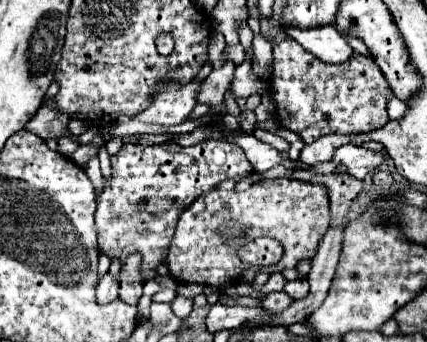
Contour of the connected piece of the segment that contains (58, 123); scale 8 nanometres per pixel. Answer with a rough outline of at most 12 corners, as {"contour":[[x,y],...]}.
{"contour":[[55,100],[39,108],[25,128],[43,140],[67,136],[65,114]]}

